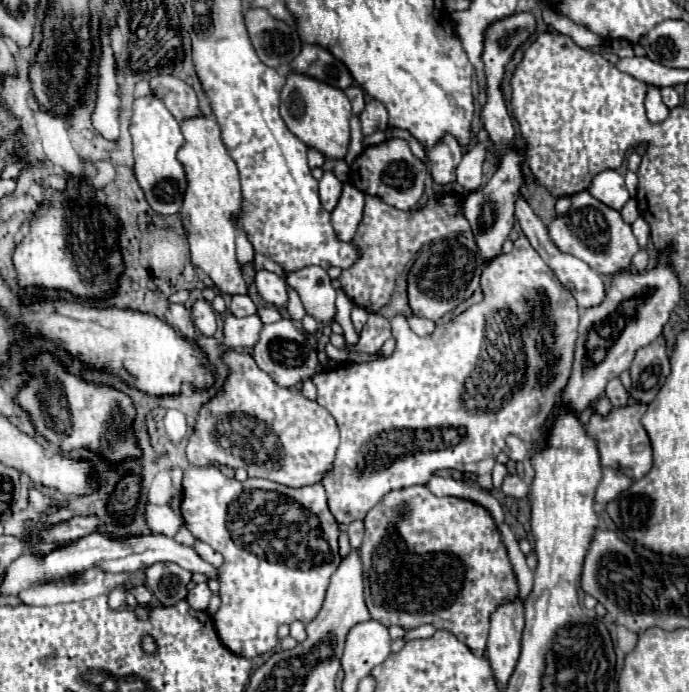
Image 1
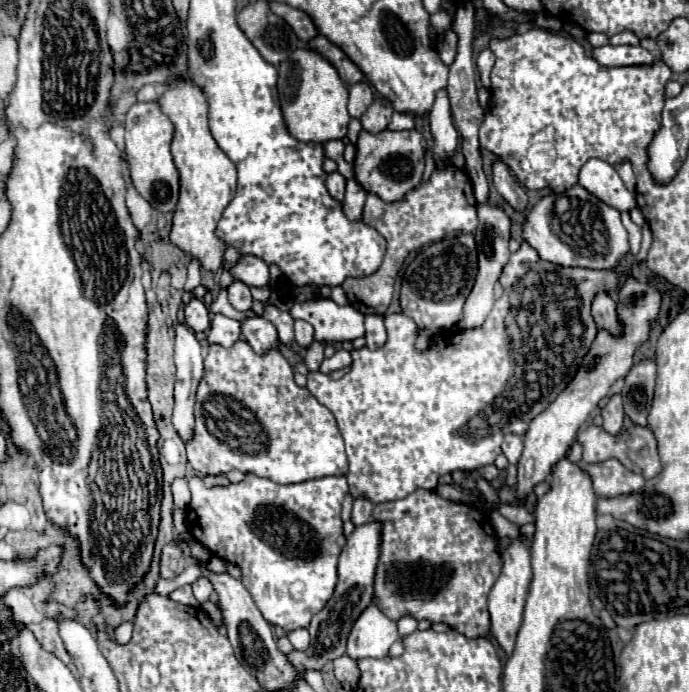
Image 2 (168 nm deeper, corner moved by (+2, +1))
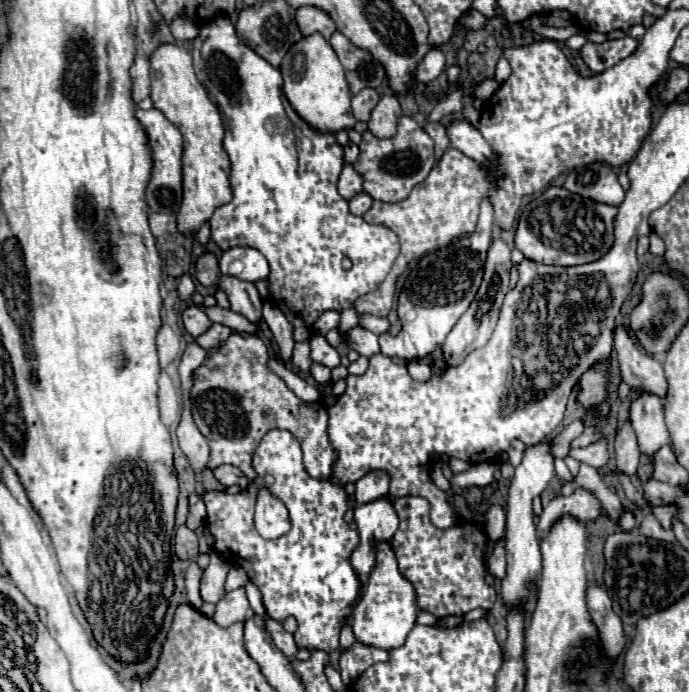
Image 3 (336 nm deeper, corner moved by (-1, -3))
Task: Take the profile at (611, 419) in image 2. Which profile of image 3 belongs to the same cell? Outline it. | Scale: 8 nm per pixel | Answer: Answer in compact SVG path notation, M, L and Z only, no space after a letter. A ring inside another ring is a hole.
M625 422L621 426L621 430L615 436L615 458L617 458L617 468L625 474L625 476L633 476L637 472L639 466L639 446L637 446L637 438L635 432L631 428L629 422Z

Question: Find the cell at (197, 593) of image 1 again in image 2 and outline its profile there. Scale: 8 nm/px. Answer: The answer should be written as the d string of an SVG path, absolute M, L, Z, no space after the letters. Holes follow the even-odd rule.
M198 578L198 580L192 584L192 592L194 592L194 598L196 598L200 604L204 604L204 602L208 600L208 596L212 594L212 584L210 584L210 580Z

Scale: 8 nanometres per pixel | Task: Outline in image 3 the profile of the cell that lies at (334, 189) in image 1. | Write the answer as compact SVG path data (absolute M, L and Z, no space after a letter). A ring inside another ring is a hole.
M345 164L341 178L339 178L339 194L345 200L351 200L359 192L363 192L363 178L355 172L355 168L351 164Z

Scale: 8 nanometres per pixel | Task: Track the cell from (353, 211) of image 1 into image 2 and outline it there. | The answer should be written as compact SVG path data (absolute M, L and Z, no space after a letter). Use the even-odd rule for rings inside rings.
M348 180L346 198L342 202L342 208L344 208L344 214L348 216L348 220L360 220L362 218L364 200L366 200L364 188L360 188L360 184L356 180Z

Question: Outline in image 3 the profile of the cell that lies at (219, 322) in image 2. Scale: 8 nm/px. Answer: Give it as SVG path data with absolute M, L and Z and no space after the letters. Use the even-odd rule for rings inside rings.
M213 324L205 334L195 338L195 344L199 344L203 350L213 350L217 348L223 340L227 340L231 334L231 328L223 326L223 324Z

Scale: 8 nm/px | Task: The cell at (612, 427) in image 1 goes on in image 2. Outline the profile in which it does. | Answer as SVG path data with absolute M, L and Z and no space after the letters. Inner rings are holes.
M590 424L588 428L584 428L582 432L578 432L576 438L582 444L582 462L584 464L594 464L594 462L604 462L610 458L620 460L628 470L644 476L644 478L654 478L656 474L660 474L662 466L658 460L658 452L656 452L656 438L652 436L652 432L648 428L640 428L638 424L632 424L630 428L624 428L620 434L612 436L610 432L604 432L604 428Z

